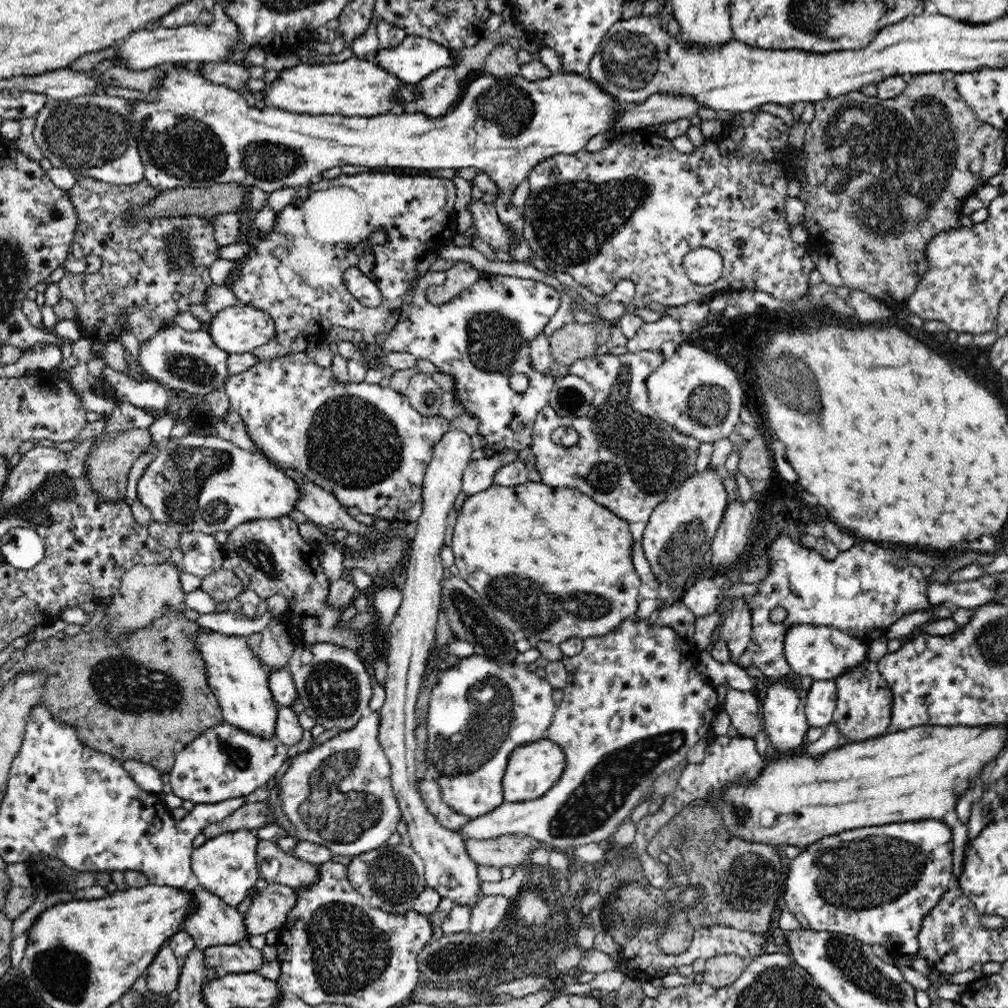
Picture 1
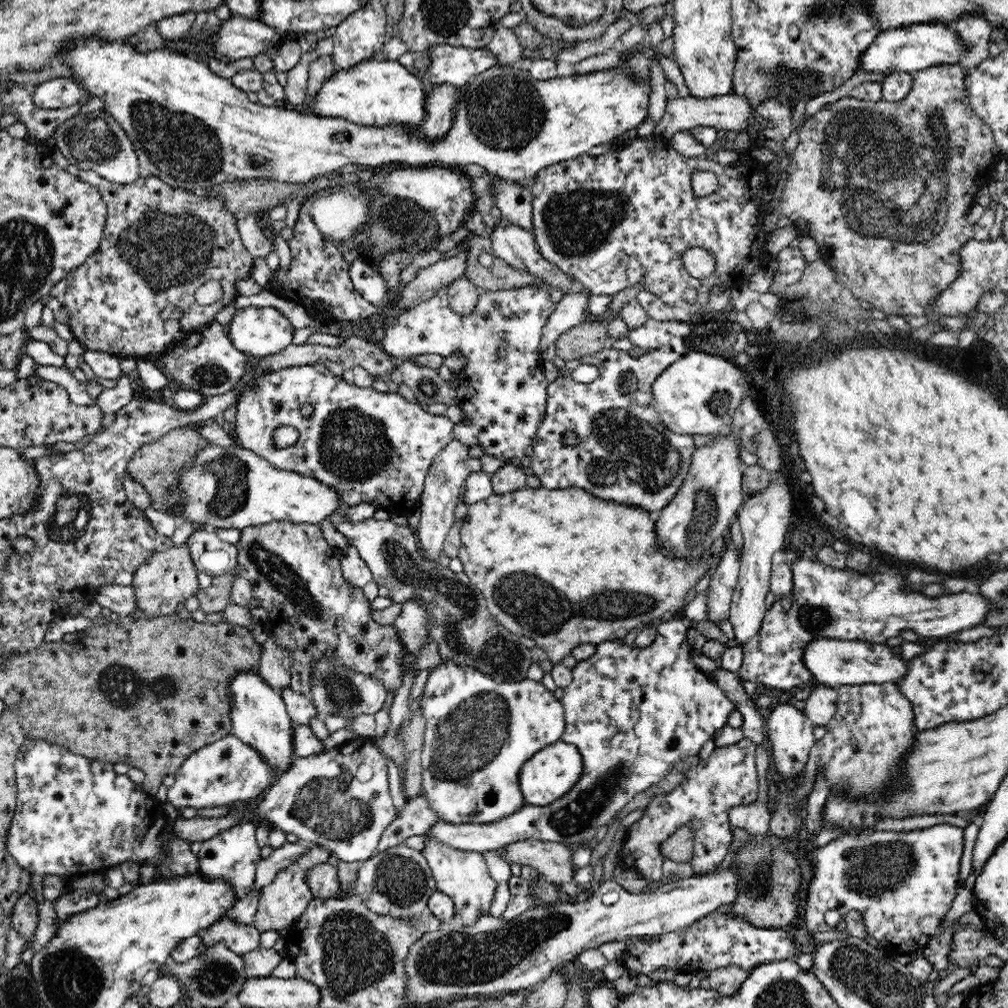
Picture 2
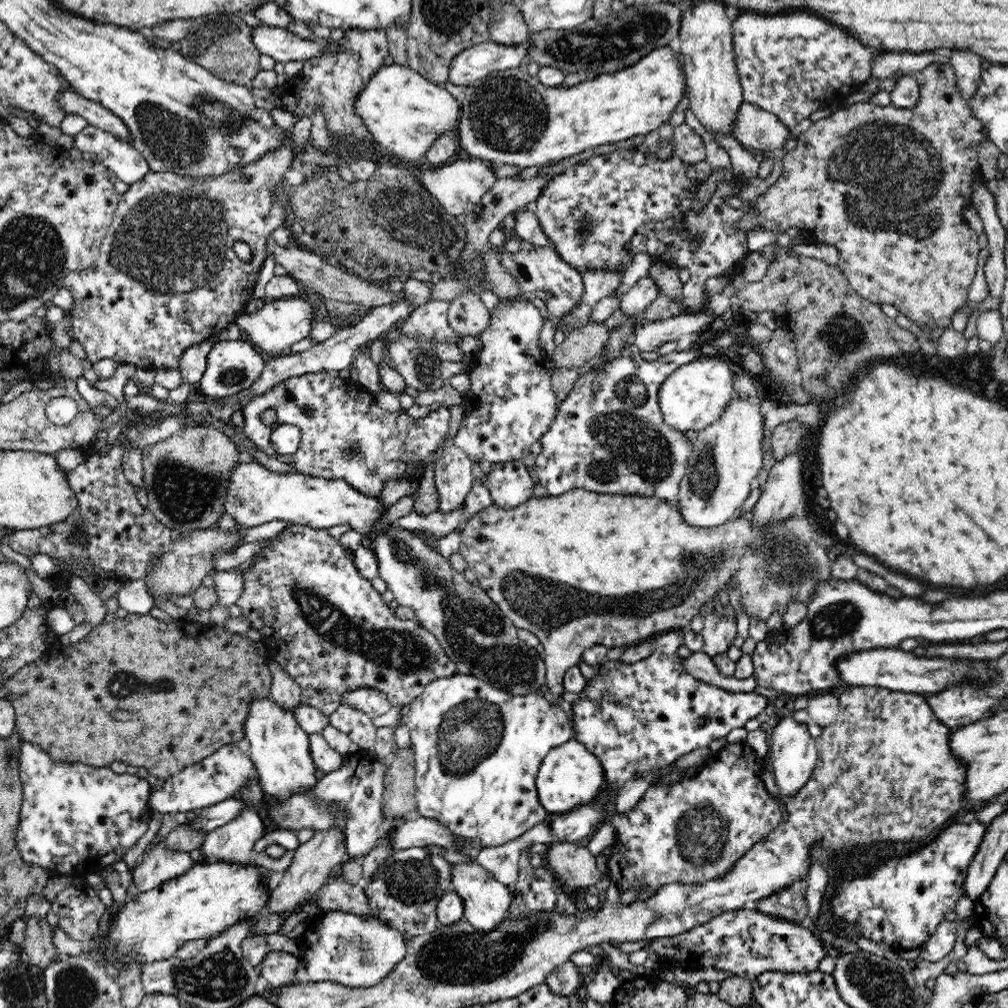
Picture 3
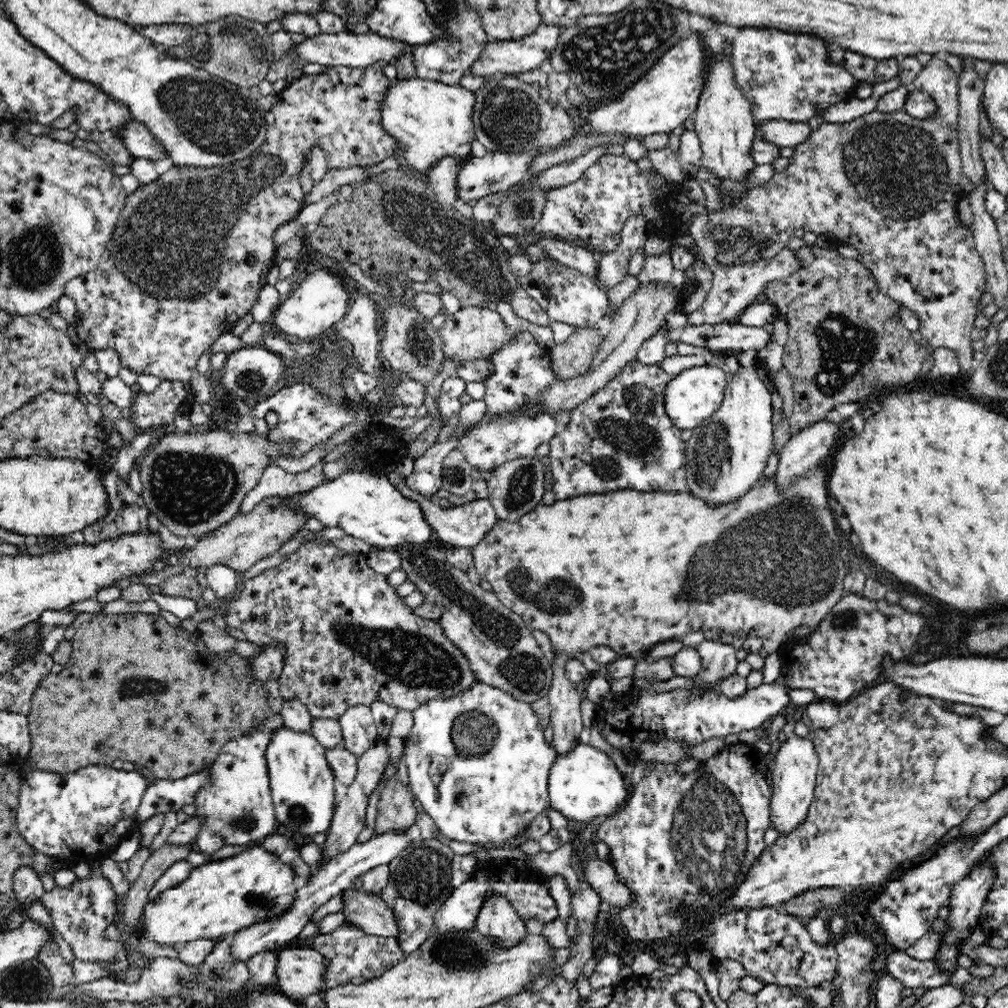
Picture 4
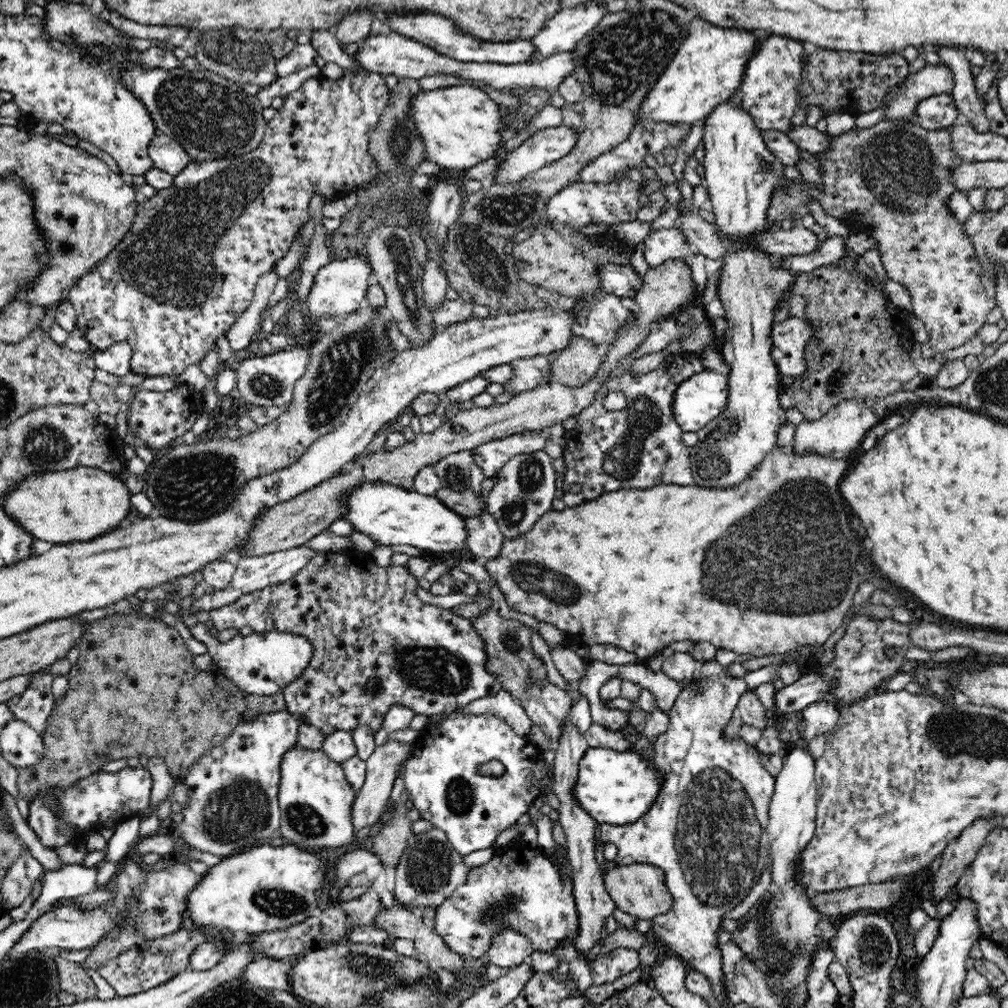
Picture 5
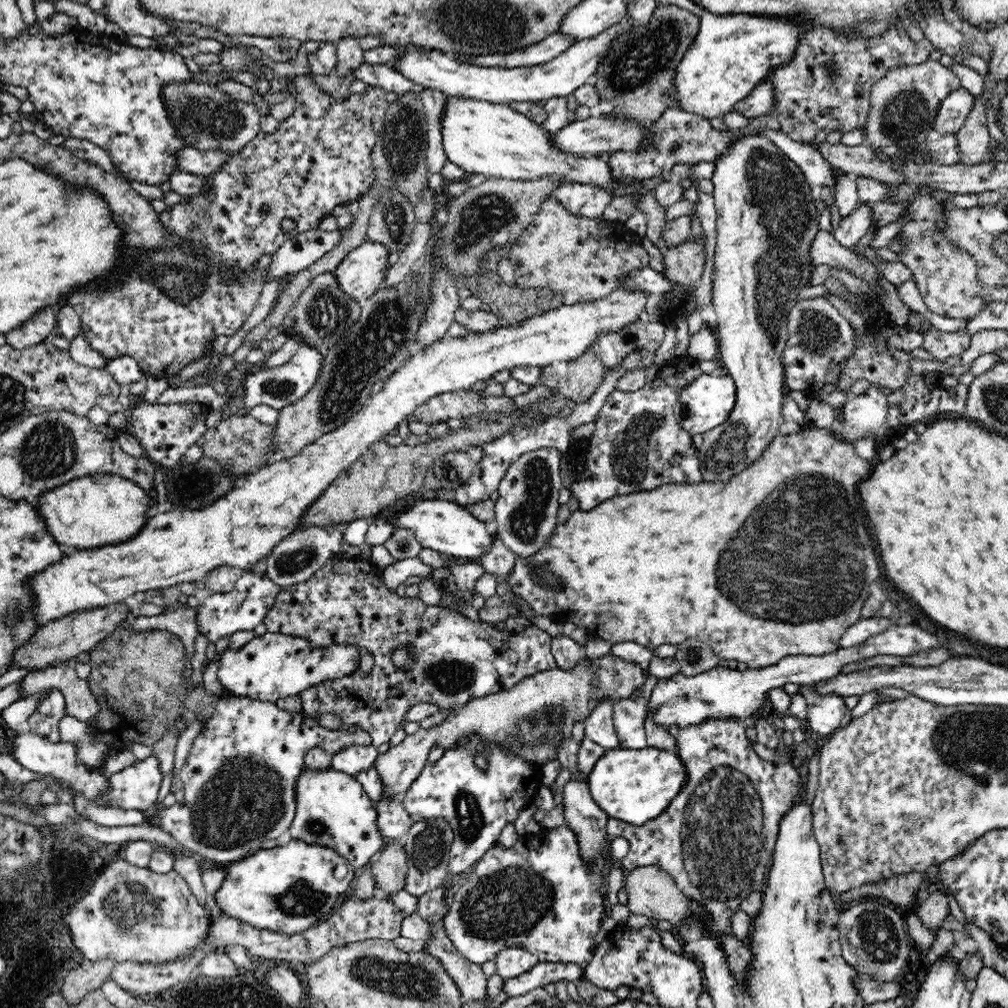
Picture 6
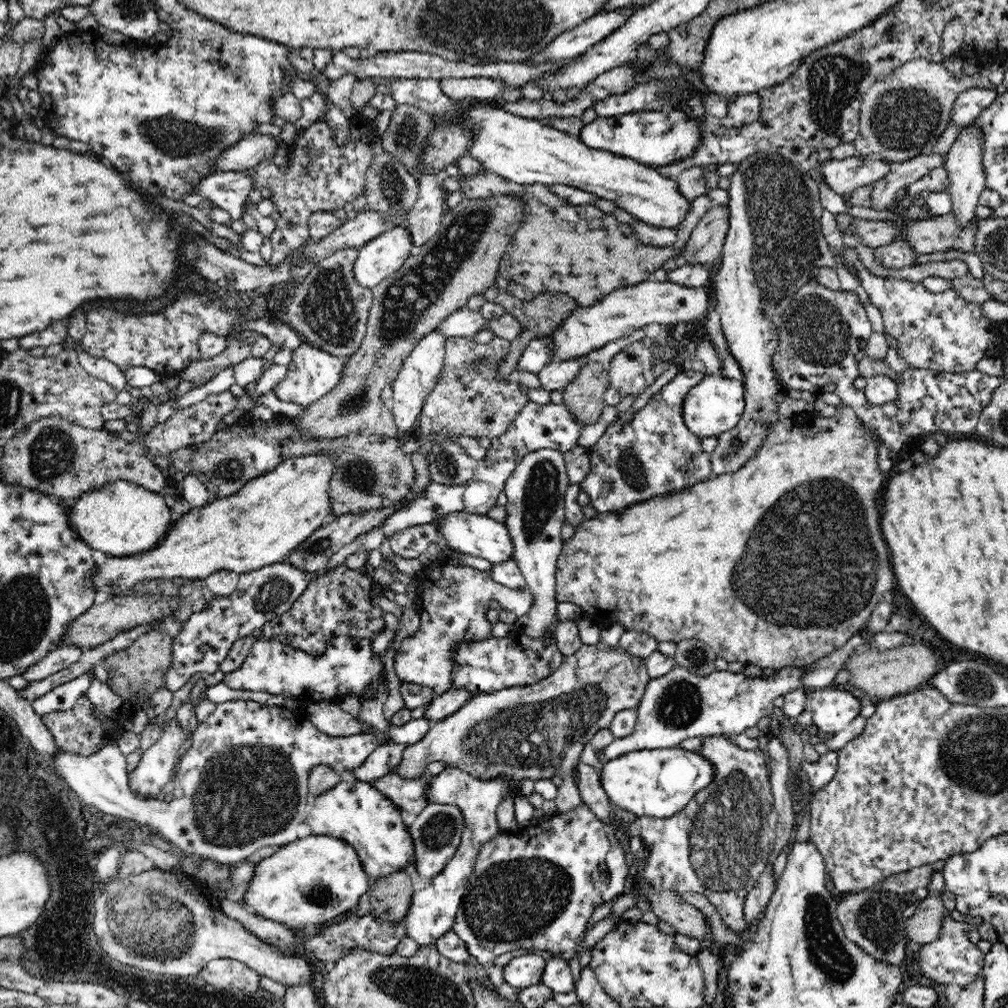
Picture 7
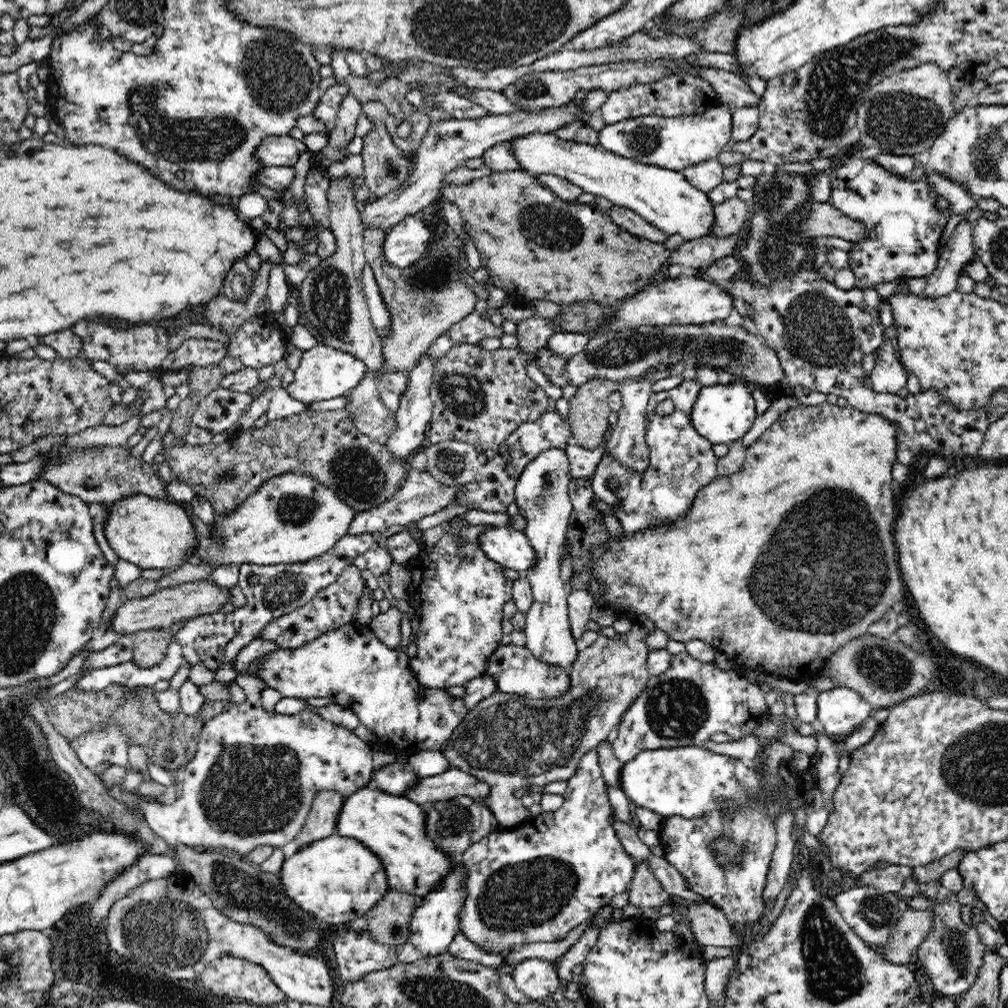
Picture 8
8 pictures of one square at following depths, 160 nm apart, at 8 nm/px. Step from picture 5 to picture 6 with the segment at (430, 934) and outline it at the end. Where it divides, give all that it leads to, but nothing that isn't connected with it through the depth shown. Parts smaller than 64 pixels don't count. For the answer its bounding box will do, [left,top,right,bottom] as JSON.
[423,925,488,1003]

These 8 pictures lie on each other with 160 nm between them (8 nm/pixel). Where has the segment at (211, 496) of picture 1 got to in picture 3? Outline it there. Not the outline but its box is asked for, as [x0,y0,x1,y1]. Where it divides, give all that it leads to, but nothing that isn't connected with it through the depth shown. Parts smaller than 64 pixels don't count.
[224,458,392,538]

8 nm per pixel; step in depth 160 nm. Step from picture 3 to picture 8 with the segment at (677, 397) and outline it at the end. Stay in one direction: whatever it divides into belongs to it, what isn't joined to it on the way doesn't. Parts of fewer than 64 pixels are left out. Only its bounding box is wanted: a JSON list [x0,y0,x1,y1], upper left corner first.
[693,382,756,444]

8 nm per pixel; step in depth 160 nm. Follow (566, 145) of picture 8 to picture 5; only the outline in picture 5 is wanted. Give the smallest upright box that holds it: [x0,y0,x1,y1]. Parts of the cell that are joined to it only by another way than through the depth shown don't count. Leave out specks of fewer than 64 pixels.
[409,84,695,269]

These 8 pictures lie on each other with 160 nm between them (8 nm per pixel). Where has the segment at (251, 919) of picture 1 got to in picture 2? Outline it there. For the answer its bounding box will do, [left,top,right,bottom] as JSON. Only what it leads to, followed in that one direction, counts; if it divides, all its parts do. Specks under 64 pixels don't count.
[253,844,332,933]

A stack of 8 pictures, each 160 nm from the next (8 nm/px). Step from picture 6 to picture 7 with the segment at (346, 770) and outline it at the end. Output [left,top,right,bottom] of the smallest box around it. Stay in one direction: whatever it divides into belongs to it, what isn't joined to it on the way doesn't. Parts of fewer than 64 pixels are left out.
[347,743,405,784]

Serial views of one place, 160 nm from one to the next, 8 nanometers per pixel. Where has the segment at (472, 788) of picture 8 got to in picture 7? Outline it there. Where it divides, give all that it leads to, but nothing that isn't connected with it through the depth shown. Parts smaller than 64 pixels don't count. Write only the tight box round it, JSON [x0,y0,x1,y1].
[372,773,430,814]

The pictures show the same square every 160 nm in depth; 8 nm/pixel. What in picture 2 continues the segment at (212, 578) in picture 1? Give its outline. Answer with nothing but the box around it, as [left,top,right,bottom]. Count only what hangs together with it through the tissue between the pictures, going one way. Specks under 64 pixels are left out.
[196,573,234,614]

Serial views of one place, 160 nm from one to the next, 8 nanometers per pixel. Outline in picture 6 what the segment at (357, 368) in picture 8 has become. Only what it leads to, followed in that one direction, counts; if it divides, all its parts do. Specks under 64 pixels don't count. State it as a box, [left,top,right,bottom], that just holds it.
[243,344,325,411]

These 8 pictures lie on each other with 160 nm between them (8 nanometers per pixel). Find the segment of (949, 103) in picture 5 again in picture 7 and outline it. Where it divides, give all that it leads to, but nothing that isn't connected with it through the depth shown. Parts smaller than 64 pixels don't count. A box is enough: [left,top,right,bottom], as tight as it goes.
[951,87,1000,127]

